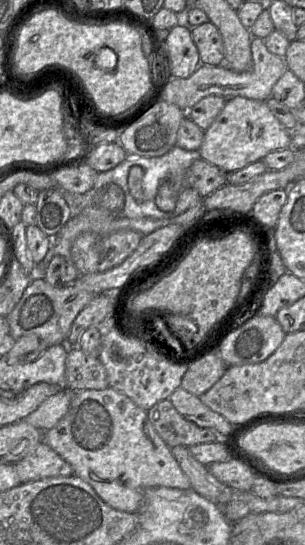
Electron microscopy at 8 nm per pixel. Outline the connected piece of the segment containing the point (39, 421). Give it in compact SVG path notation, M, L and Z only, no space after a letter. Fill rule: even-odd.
M62 389L47 398L23 420L41 431L52 429L69 410L72 398L71 390Z

